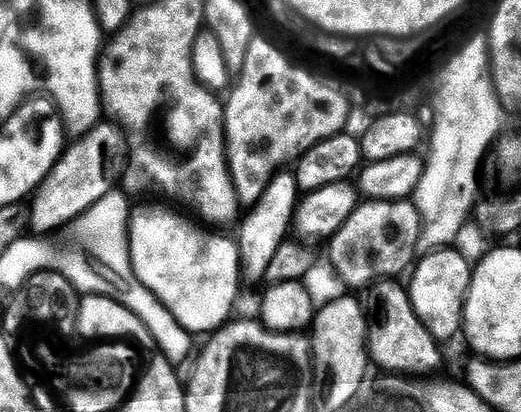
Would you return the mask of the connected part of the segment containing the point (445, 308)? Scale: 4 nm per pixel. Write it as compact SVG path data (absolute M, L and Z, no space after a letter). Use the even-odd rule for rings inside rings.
M445 247L423 256L413 268L411 274L411 277L413 276L412 281L410 285L408 284L408 292L417 317L419 317L421 323L427 327L428 331L440 343L445 343L446 340L456 335L457 337L459 336L463 328L464 303L468 295L469 284L472 282L473 266L455 249L454 247Z

